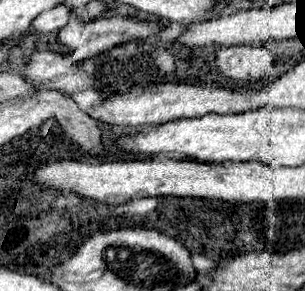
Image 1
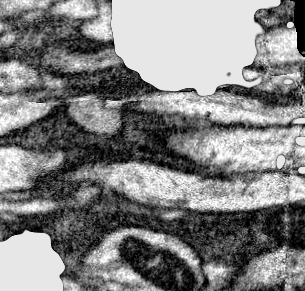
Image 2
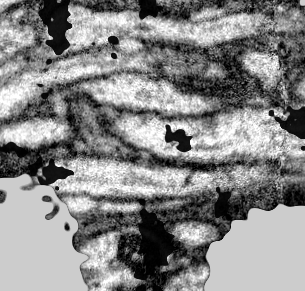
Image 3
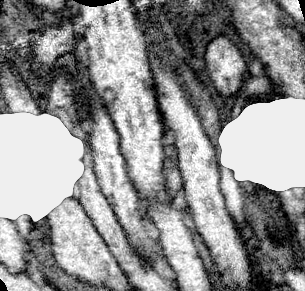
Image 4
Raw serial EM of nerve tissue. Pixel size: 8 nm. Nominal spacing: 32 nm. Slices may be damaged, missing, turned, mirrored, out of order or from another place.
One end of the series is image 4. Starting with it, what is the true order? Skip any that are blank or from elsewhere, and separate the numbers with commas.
4, 3, 1, 2

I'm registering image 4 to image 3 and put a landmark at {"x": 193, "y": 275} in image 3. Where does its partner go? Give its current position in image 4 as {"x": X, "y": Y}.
{"x": 267, "y": 48}

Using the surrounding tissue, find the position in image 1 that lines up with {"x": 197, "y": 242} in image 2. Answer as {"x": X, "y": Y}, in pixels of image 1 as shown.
{"x": 181, "y": 232}

